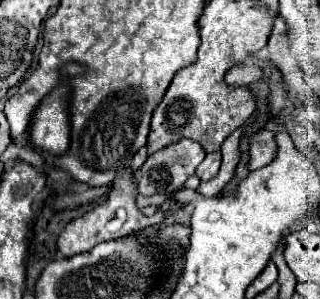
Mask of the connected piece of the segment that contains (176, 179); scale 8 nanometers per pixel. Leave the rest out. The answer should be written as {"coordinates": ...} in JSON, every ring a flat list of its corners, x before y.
{"coordinates":[[178,139,178,143,170,143,170,147,156,151,140,167,142,177,138,181,138,193,152,195,176,191,190,175,194,175,204,157,206,153,198,147,198,141]]}

